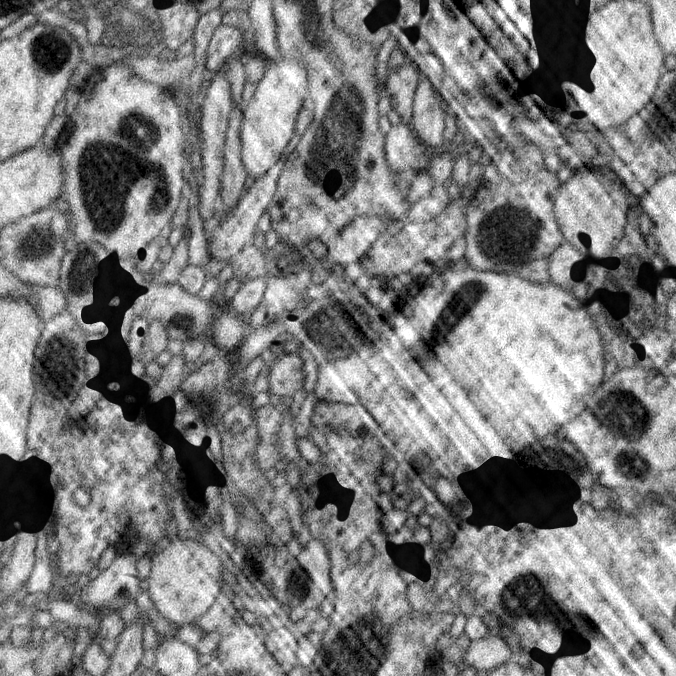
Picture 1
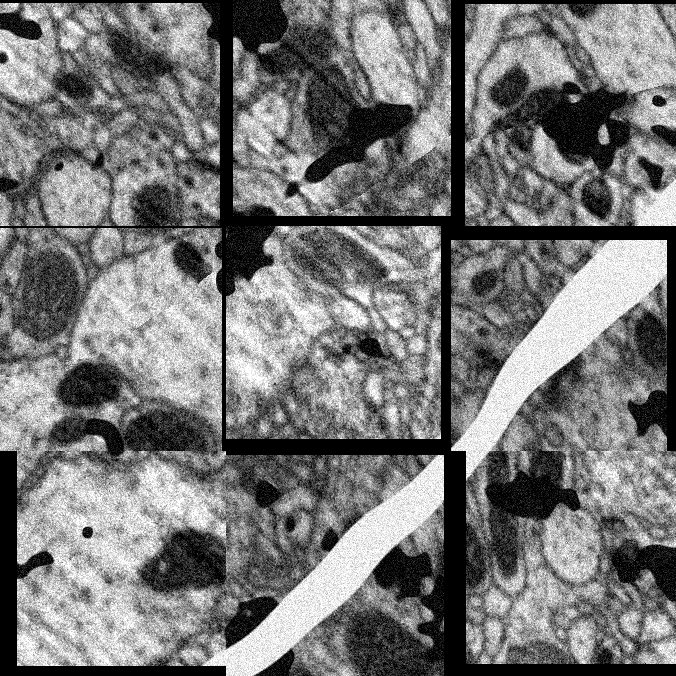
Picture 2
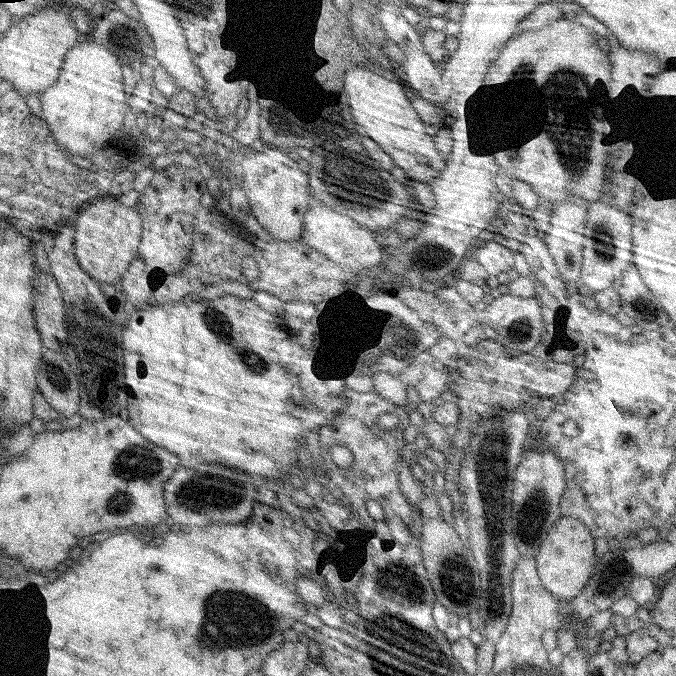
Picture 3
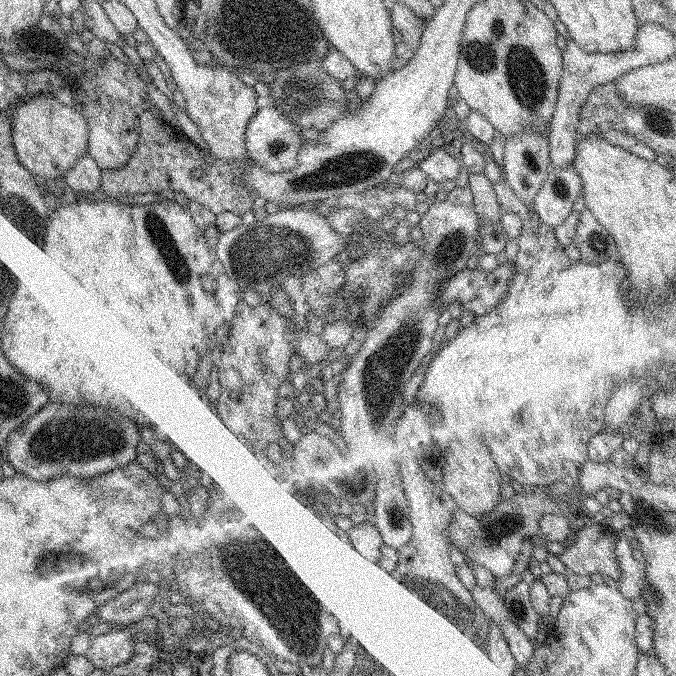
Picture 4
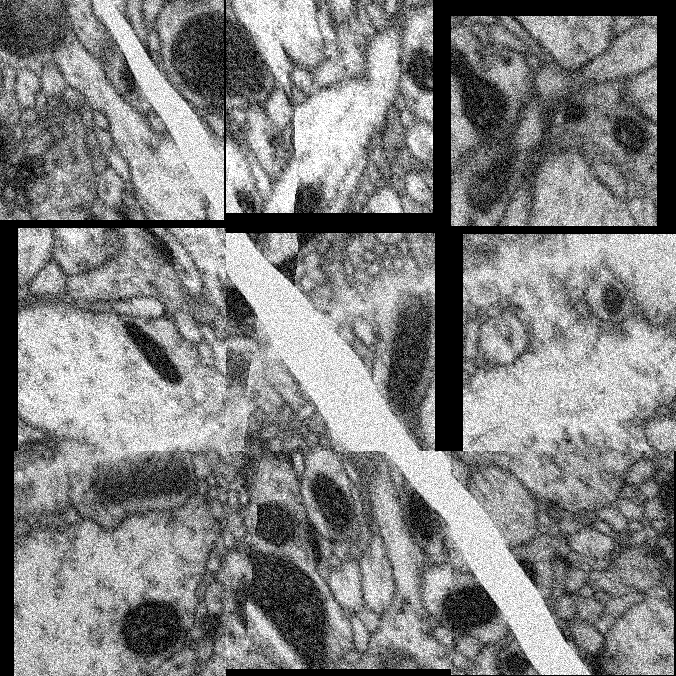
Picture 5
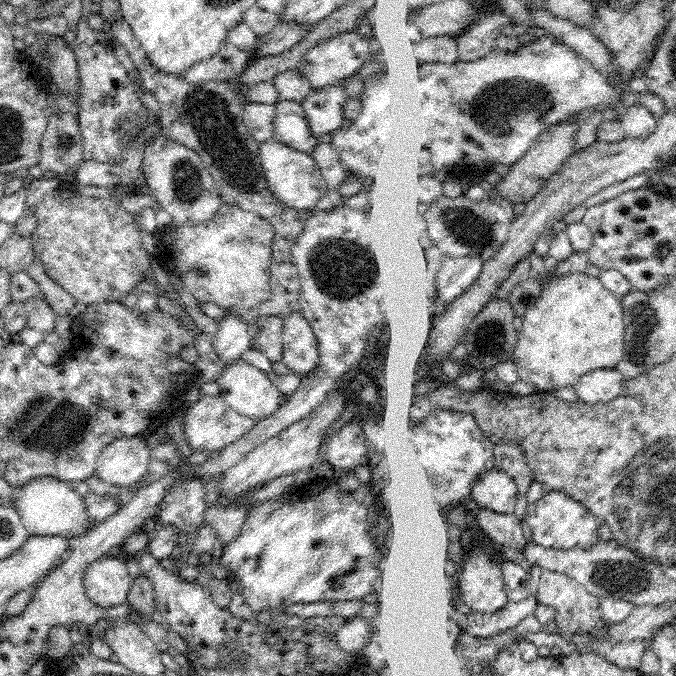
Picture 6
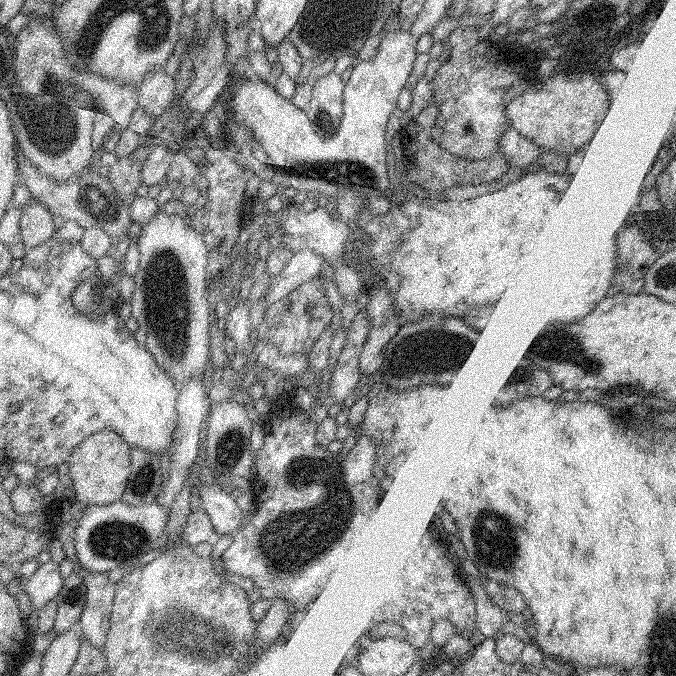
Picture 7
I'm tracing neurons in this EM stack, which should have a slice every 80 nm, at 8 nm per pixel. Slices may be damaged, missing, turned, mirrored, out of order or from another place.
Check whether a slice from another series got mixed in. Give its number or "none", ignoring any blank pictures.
6

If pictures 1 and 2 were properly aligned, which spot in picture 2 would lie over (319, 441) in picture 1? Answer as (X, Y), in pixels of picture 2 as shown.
(373, 367)

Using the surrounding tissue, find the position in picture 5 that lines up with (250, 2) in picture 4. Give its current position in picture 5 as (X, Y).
(210, 35)

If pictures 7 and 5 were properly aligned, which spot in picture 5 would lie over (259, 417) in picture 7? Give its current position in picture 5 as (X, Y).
(292, 456)

